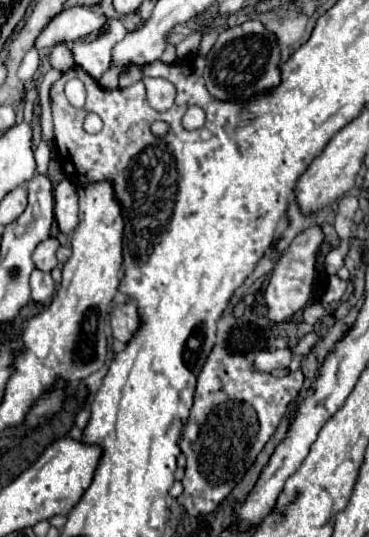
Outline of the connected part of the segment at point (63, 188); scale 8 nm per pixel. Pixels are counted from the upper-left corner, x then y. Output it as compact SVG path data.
M67 177L55 187L55 219L59 229L67 235L71 233L79 219L77 219L77 187Z

